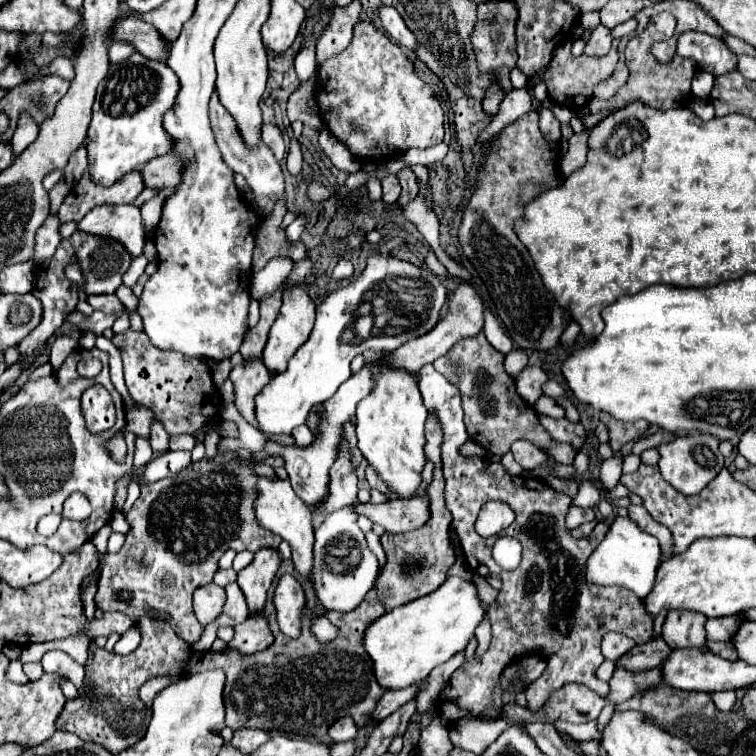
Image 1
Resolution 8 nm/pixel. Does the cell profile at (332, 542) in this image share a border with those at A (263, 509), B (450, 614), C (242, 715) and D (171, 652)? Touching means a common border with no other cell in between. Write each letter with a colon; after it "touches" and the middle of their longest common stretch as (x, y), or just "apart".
A: touches (312, 554)
B: apart
C: touches (352, 608)
D: apart

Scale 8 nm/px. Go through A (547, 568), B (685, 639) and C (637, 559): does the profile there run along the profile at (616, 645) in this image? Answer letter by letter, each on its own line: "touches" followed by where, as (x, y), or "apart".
A: touches (615, 632)
B: apart
C: apart

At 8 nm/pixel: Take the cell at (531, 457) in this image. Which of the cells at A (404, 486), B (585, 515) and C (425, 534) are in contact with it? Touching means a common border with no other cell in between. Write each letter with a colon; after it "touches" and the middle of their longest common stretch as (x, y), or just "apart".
A: apart
B: apart
C: apart

